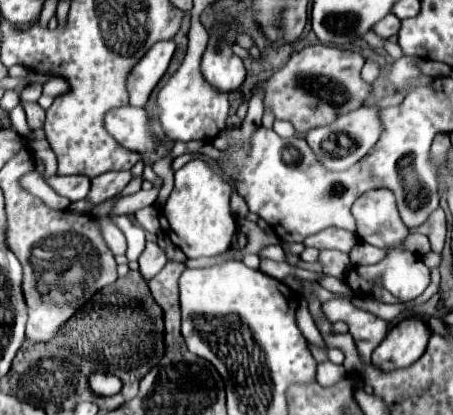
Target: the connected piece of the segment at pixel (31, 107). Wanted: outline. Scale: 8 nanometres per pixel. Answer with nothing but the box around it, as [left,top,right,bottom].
[21,101,45,131]

